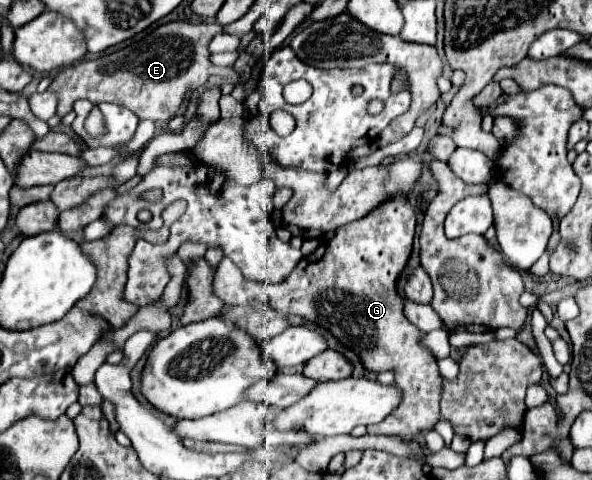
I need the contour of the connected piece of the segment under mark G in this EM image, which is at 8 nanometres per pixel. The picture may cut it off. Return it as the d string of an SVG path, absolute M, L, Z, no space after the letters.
M394 197L374 209L370 215L366 215L360 221L348 223L336 231L336 235L328 241L324 241L312 255L302 257L296 269L280 283L258 283L258 281L246 281L246 277L240 273L238 265L232 263L232 259L222 257L216 279L214 279L214 291L226 305L272 305L280 313L286 315L302 315L308 321L320 323L326 327L334 337L338 337L344 345L352 347L366 369L370 371L396 371L396 385L404 391L404 401L392 415L388 415L380 425L368 425L368 433L372 435L402 435L404 439L414 439L426 429L432 429L434 423L440 419L438 403L440 403L440 387L442 387L442 375L438 373L436 359L430 351L422 349L418 345L420 331L404 317L402 313L402 297L396 295L396 279L406 265L406 259L412 251L412 239L414 239L414 227L416 227L416 213L412 205L402 199Z

